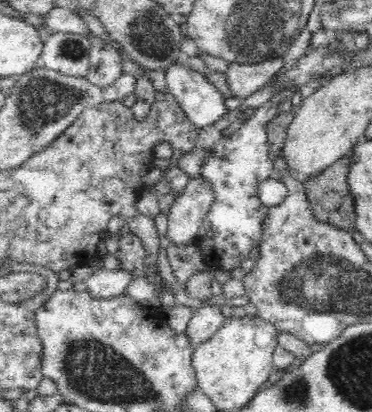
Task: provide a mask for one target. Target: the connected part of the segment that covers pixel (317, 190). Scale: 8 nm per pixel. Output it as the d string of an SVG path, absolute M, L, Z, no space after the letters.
M350 151L345 154L342 160L338 160L338 162L327 166L318 174L312 175L303 182L313 215L320 222L341 229L347 228L350 231L356 230L356 197L350 191L350 183L348 182L352 158L354 158L354 153Z

